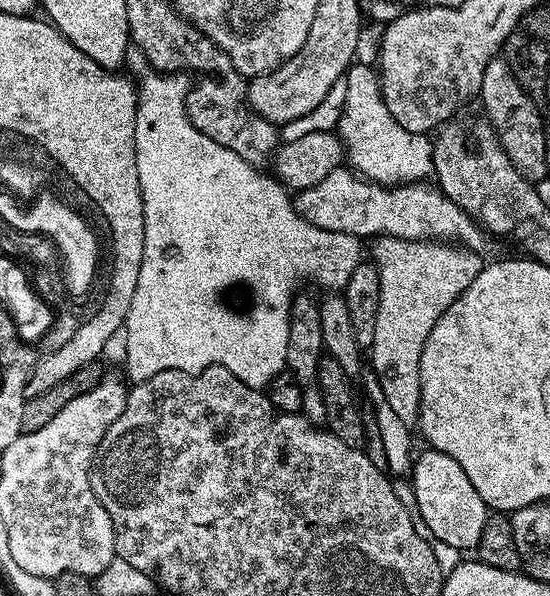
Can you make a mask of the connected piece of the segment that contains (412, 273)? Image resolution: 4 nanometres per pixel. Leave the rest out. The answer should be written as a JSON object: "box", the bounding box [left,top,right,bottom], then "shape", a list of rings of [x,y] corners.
{"box":[367,236,483,425],"shape":[[[378,236],[372,241],[373,256],[371,262],[377,268],[379,274],[379,314],[375,316],[375,338],[373,339],[373,347],[368,349],[367,356],[373,359],[373,372],[375,375],[375,383],[383,390],[383,398],[387,398],[387,406],[391,406],[391,410],[395,410],[395,414],[399,414],[399,418],[408,425],[412,425],[421,414],[421,355],[423,354],[423,346],[427,342],[427,336],[431,334],[431,330],[435,326],[435,322],[439,322],[439,318],[447,310],[447,306],[451,306],[451,302],[455,302],[455,298],[459,294],[463,294],[463,290],[467,290],[467,286],[471,286],[471,282],[483,267],[483,260],[476,252],[471,252],[467,248],[460,246],[450,246],[445,242],[434,242],[432,240],[404,240],[403,238],[395,238],[394,236]]]}

